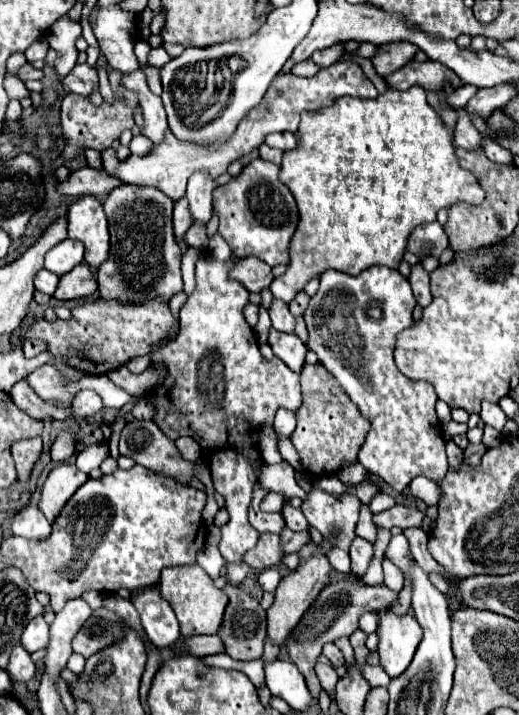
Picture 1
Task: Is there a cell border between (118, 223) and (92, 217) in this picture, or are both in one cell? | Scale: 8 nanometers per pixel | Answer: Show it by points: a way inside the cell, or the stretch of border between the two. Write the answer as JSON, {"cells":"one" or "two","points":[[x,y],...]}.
{"cells":"two","points":[[94,270],[96,268],[99,268],[99,265],[101,265],[103,261],[107,260],[107,257],[109,257],[110,253],[110,233],[103,204]]}

